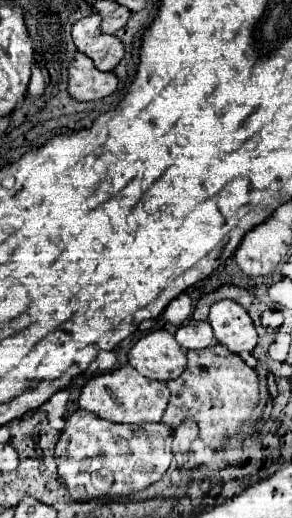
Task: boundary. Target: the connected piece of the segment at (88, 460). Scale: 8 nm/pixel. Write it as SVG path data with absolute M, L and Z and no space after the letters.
M74 411L56 443L56 465L72 497L86 501L98 495L126 495L156 483L172 461L172 427L166 423L112 423L88 413Z

